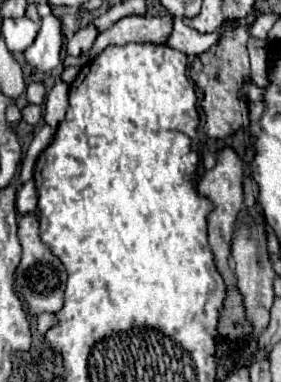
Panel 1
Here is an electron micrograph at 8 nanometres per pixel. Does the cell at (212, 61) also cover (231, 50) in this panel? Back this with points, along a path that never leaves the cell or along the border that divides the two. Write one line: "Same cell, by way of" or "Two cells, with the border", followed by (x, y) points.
Same cell, by way of (222, 61)

